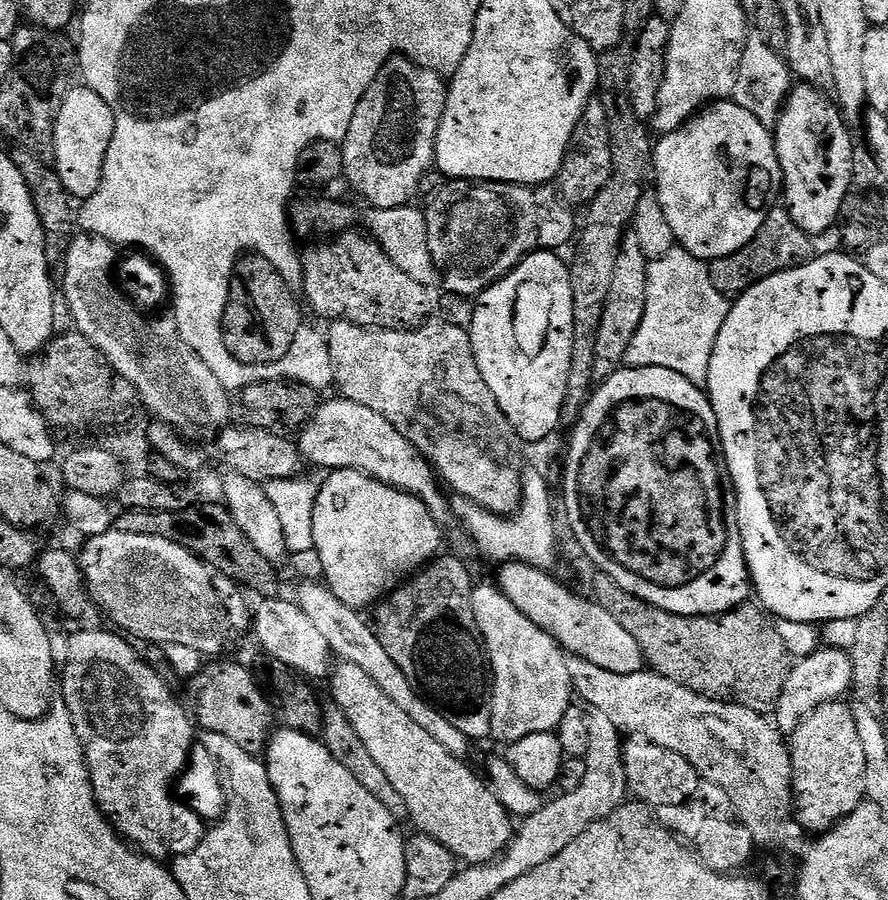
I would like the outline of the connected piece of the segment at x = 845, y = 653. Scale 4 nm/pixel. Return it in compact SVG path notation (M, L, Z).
M819 647L812 655L799 659L788 671L786 683L782 688L780 700L776 703L774 711L774 722L781 733L790 734L798 725L809 716L819 705L829 704L841 699L846 690L851 689L853 680L851 653L847 650L838 648Z

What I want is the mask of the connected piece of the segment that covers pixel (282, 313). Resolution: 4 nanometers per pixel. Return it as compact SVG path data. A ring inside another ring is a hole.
M245 254L236 261L236 270L232 274L232 285L228 291L228 305L224 311L224 341L226 350L244 364L273 364L278 358L286 358L286 350L294 342L294 334L302 327L300 304L297 293L286 286L282 274L266 258Z

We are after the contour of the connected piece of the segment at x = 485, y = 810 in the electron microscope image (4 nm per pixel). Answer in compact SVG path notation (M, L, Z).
M337 665L330 672L333 705L354 726L354 734L362 738L362 746L390 778L394 790L402 794L408 820L416 823L415 831L442 842L465 865L492 863L511 844L514 824L491 788L476 778L461 757L450 755L422 726L398 710L358 666Z

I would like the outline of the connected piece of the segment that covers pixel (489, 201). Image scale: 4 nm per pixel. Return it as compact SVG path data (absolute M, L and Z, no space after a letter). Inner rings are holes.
M448 180L444 185L437 190L432 196L432 201L429 202L428 208L423 209L424 217L426 218L426 234L430 242L430 258L434 258L434 266L444 276L444 288L448 292L457 292L460 296L469 296L475 298L481 292L485 292L492 284L496 284L508 275L524 257L531 252L550 252L560 250L563 244L571 245L574 237L578 232L578 216L576 216L571 207L565 204L559 191L552 186L529 186L527 184L498 184L495 182L481 182L478 180Z

